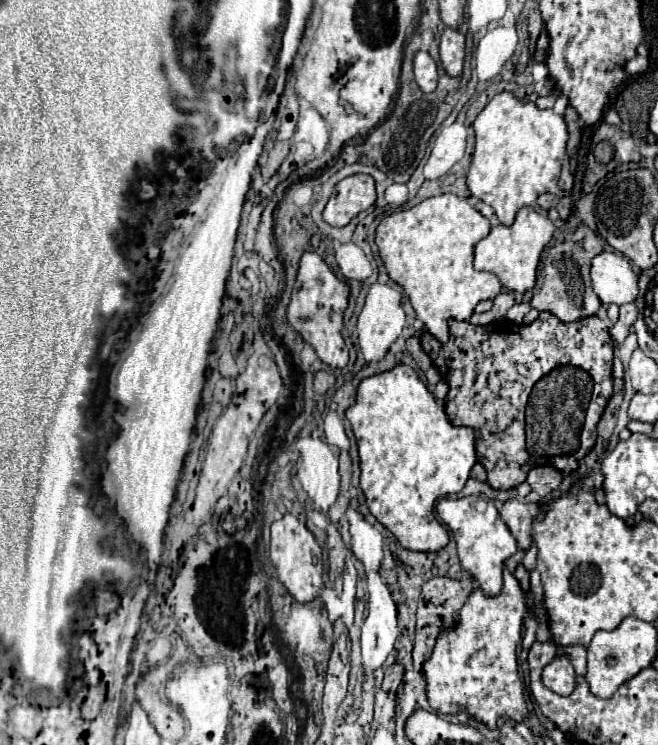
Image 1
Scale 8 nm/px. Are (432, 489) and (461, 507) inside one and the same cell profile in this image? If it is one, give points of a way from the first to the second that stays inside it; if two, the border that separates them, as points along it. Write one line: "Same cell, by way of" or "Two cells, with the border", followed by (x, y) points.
Two cells, with the border (448, 497), (443, 497), (437, 501), (435, 513), (439, 521), (450, 531), (450, 534)

